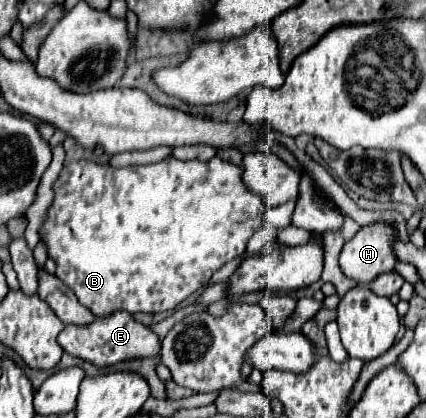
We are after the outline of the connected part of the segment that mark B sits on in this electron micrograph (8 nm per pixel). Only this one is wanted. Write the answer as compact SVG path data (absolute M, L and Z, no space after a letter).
M166 157L160 163L152 163L152 165L132 165L132 167L122 167L122 169L114 169L110 165L98 165L92 161L74 161L64 165L58 181L54 183L54 203L48 211L48 219L40 229L40 237L42 241L46 241L48 245L48 255L52 259L56 259L58 267L56 267L56 275L70 285L70 289L78 295L80 303L86 305L94 315L110 315L118 309L126 309L130 313L158 313L158 311L166 311L166 309L174 309L178 303L182 303L188 295L192 295L194 291L198 291L200 287L204 287L210 277L230 259L242 255L246 251L246 243L248 239L264 227L264 211L268 207L262 203L262 199L258 199L258 195L254 195L244 183L242 183L242 169L230 161L222 161L220 157L214 157L210 161L178 161L174 157Z

